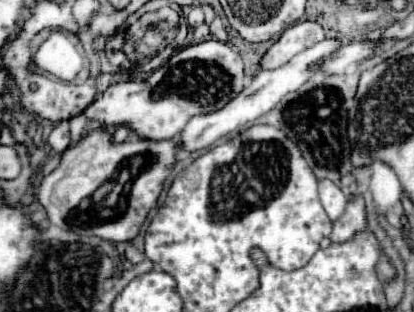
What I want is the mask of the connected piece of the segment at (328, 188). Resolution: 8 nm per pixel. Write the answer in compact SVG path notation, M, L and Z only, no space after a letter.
M323 179L319 183L319 199L321 199L327 213L343 213L345 203L347 203L343 191L335 183L331 183L329 179Z

